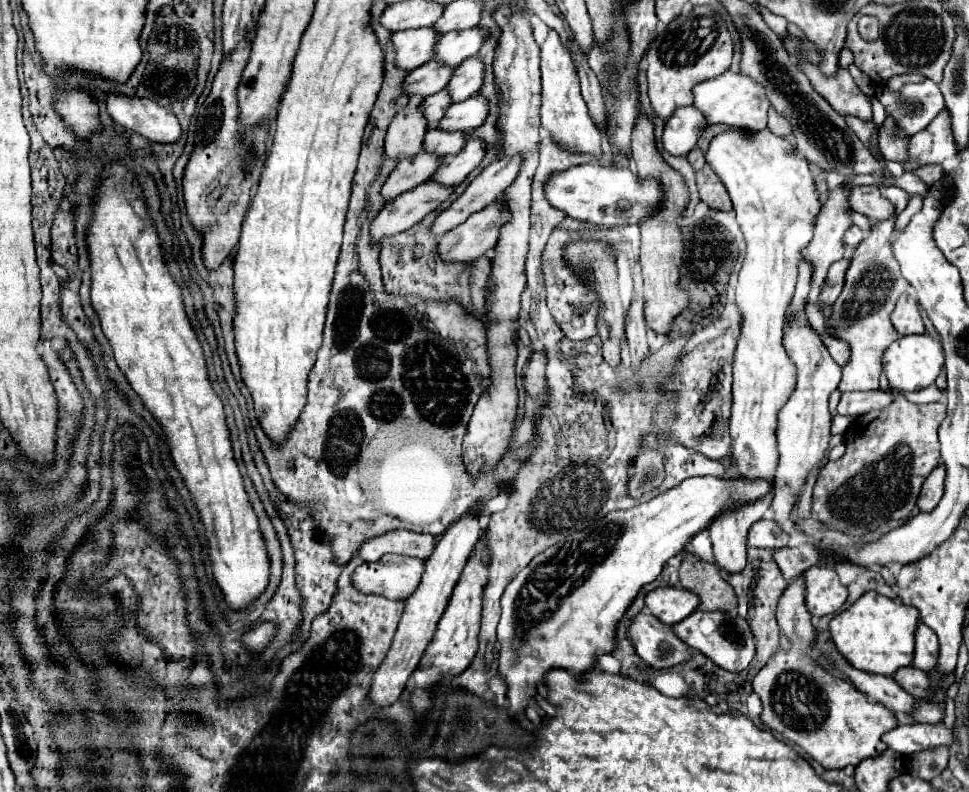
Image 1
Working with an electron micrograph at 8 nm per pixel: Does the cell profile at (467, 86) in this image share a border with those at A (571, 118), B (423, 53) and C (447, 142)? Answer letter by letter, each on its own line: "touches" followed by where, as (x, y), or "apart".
A: apart
B: apart
C: apart

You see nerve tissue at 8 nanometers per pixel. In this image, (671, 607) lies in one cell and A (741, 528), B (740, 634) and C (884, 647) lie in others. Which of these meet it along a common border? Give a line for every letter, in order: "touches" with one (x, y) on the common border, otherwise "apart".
A: apart
B: touches (685, 618)
C: apart

